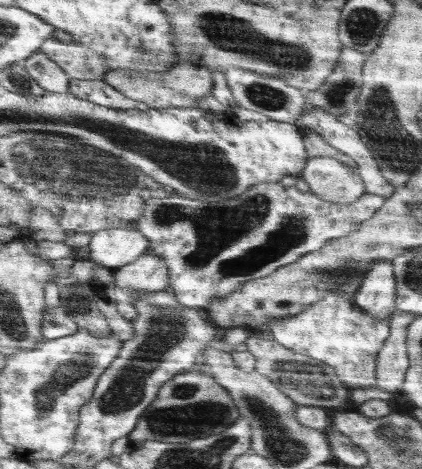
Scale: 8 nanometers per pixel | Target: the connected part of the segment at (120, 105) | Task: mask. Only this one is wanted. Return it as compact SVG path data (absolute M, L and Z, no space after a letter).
M71 78L68 92L77 96L77 98L117 110L137 109L143 112L149 108L145 103L133 100L116 91L102 79L86 81Z

